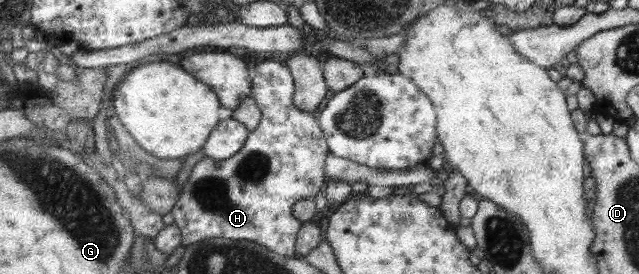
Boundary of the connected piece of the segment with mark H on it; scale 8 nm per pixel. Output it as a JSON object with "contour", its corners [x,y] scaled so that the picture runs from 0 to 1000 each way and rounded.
{"contour":[[[416,219],[397,241],[394,358],[407,398],[404,453],[387,489],[380,536],[354,584],[318,577],[310,588],[271,745],[269,810],[283,847],[282,905],[321,872],[388,876],[421,909],[433,934],[463,942],[463,865],[469,810],[457,777],[465,730],[490,719],[510,668],[509,577],[515,547],[491,412],[473,405],[459,376],[457,266],[441,223]]]}

